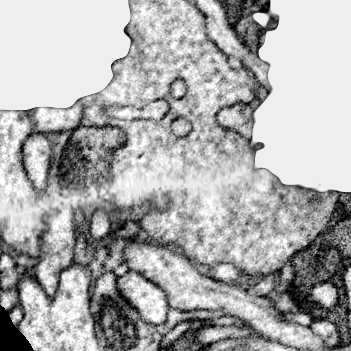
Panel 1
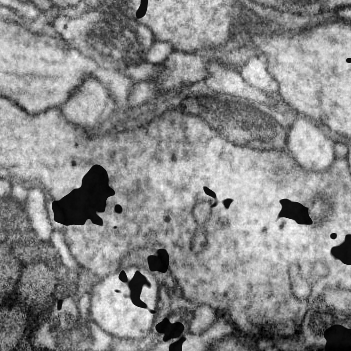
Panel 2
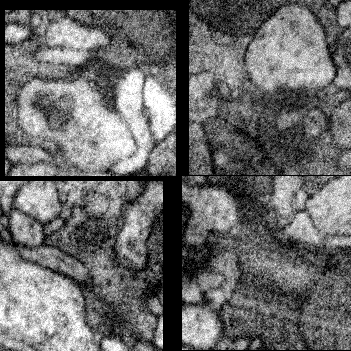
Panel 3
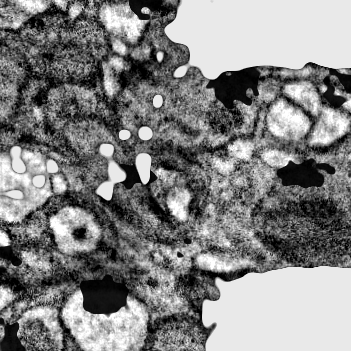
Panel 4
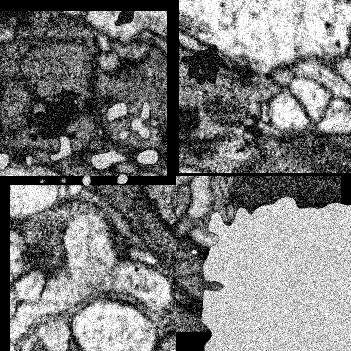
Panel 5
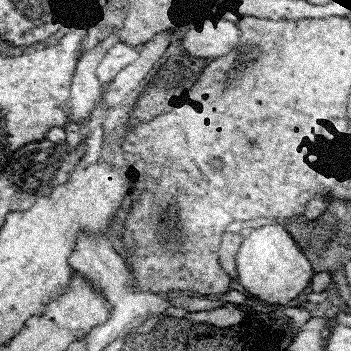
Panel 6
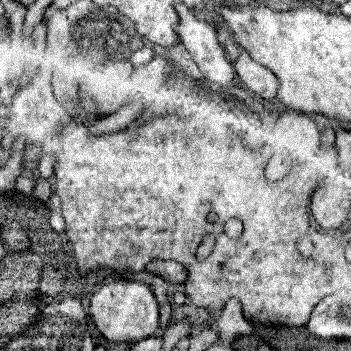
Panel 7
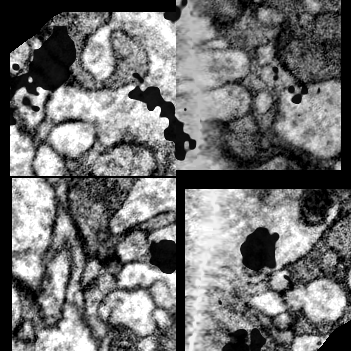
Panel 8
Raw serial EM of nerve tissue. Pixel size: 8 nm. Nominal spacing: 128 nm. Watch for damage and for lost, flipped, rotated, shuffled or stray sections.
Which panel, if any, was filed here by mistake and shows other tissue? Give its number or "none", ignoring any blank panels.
none

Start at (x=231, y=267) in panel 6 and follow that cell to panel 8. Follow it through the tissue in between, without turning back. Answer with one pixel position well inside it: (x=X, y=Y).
(x=222, y=104)

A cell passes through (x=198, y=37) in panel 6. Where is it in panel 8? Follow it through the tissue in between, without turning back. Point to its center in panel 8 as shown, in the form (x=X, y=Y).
(x=69, y=139)

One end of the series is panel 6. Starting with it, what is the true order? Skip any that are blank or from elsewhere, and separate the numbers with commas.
6, 2, 7, 1, 8, 3, 4, 5

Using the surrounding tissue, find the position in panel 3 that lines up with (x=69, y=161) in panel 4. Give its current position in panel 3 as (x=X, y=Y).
(x=280, y=217)

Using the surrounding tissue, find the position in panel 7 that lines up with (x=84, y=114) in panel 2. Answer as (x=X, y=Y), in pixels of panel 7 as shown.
(x=92, y=117)

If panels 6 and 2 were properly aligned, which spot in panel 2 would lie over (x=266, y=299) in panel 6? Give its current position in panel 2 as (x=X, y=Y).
(x=100, y=309)

